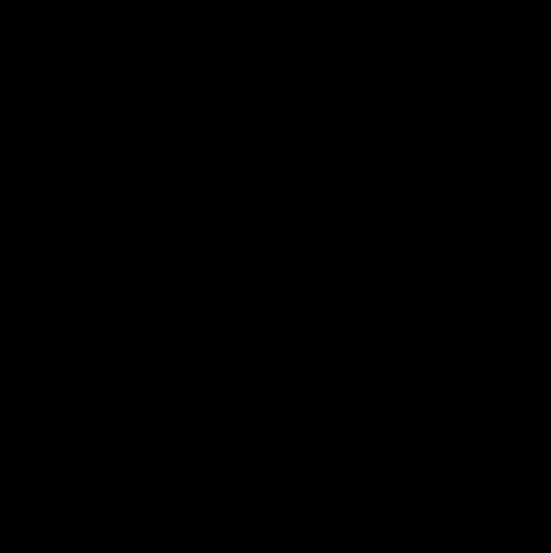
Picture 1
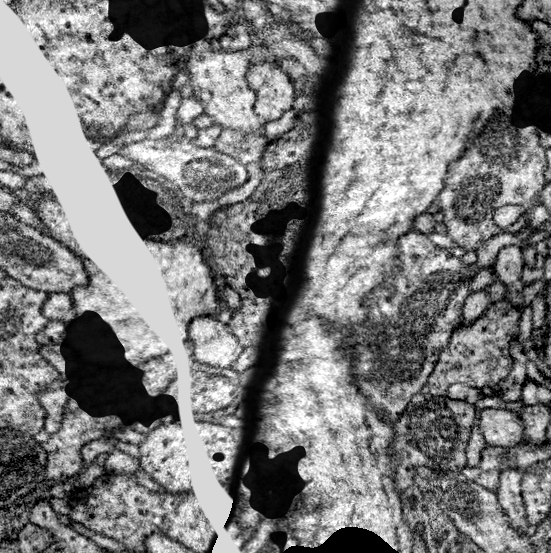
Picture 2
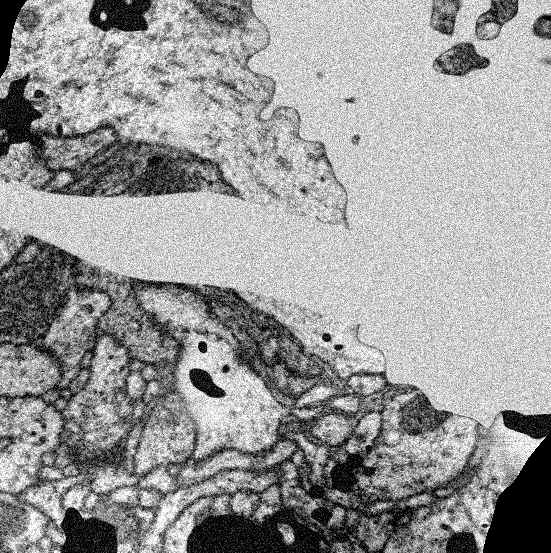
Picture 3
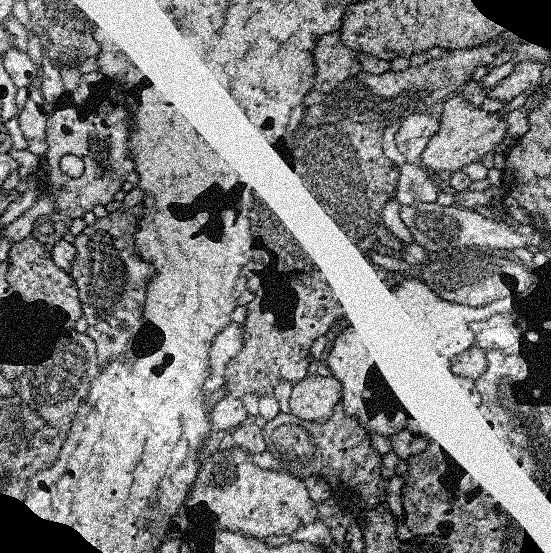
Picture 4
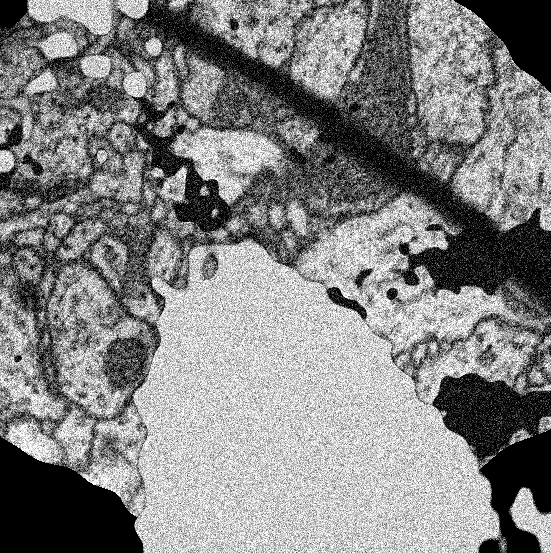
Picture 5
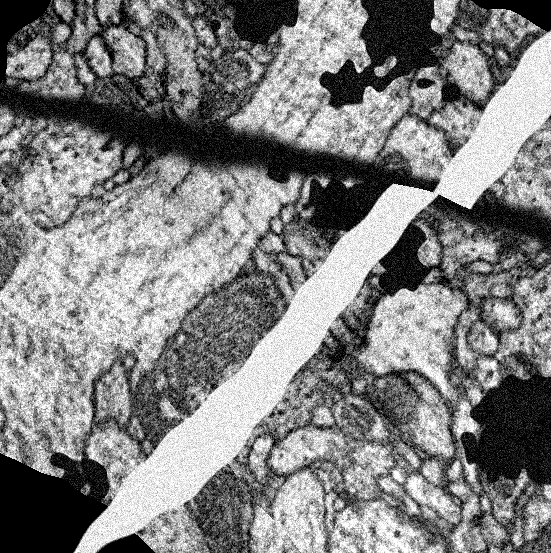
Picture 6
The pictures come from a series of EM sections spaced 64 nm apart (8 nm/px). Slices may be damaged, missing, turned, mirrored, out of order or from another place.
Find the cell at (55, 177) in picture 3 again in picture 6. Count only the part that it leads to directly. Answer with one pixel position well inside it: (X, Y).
(135, 428)

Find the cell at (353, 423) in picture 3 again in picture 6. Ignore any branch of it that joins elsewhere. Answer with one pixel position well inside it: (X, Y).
(423, 252)

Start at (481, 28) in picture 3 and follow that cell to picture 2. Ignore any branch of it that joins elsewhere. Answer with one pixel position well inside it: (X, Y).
(537, 417)

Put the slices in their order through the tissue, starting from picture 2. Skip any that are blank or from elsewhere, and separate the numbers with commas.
2, 4, 6, 5, 3

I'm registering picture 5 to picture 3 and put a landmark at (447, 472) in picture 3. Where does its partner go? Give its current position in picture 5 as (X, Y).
(55, 364)

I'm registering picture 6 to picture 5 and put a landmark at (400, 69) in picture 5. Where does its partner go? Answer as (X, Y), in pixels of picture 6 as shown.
(212, 534)

